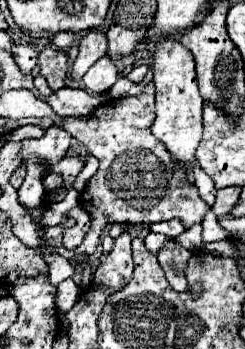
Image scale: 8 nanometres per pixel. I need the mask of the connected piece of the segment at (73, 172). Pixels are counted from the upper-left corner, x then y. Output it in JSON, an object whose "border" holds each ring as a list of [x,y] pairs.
{"border":[[[65,156],[54,168],[50,168],[48,172],[60,174],[60,176],[64,178],[64,188],[70,190],[72,184],[74,184],[74,180],[76,180],[76,176],[78,176],[78,172],[80,172],[82,168],[84,168],[84,162],[82,162],[78,156]]]}

